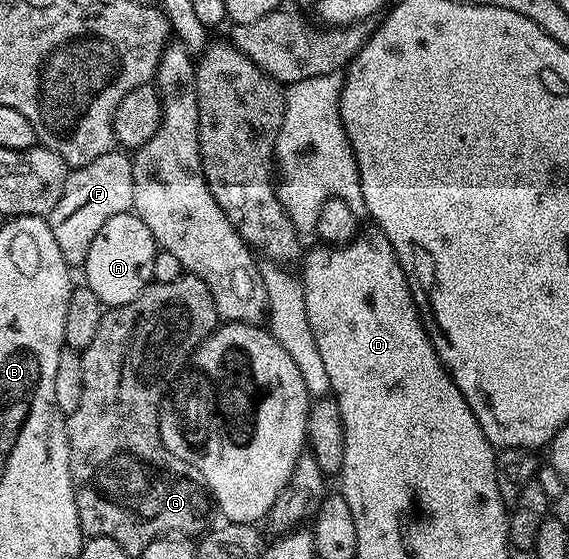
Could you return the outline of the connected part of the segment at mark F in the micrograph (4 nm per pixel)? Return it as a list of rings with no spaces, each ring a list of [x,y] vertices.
[[[110,152],[91,160],[91,164],[70,169],[65,176],[63,196],[47,215],[55,244],[63,252],[63,260],[70,268],[84,267],[91,240],[111,216],[127,214],[133,208],[133,163],[125,152]]]

